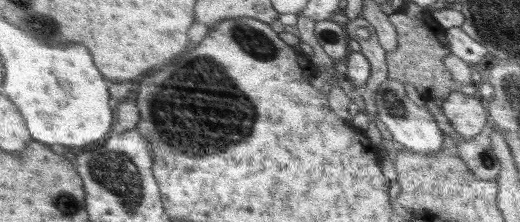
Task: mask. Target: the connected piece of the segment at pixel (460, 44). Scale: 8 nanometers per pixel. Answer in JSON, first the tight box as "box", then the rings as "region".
{"box":[447,27,490,67],"region":[[[461,27],[447,29],[447,38],[450,39],[451,52],[471,67],[490,64],[487,49],[465,34]]]}

